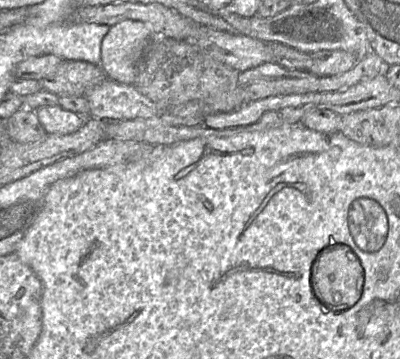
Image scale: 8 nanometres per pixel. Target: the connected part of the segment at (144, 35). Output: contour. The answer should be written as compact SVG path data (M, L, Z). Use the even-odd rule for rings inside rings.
M125 20L110 27L101 44L100 68L107 78L134 85L145 48L155 36L140 21Z

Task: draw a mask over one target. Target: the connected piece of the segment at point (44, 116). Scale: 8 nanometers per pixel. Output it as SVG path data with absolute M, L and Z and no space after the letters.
M45 106L35 110L39 122L47 134L66 135L79 130L85 118L67 111L61 106Z

